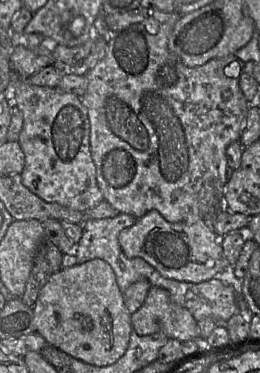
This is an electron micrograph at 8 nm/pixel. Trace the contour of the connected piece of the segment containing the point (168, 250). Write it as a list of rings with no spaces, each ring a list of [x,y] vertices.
[[[150,210],[132,226],[123,229],[118,234],[118,242],[126,257],[142,258],[163,277],[177,281],[197,284],[232,268],[224,257],[220,238],[203,219],[170,223],[157,210]]]

